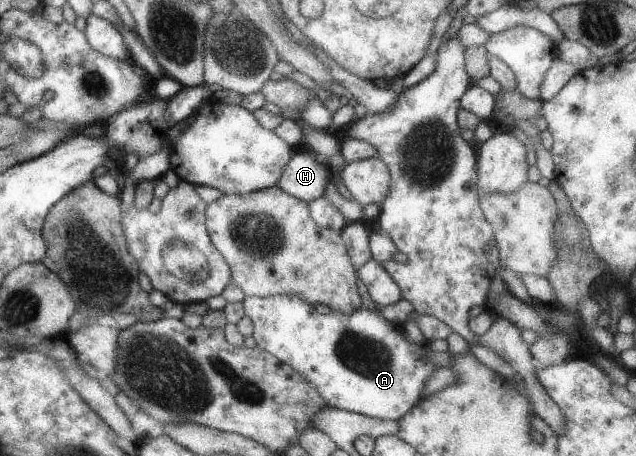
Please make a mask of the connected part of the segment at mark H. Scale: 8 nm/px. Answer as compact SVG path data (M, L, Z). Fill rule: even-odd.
M299 152L291 155L276 185L285 193L308 203L324 196L330 178L329 167L320 161L320 157L312 152Z

